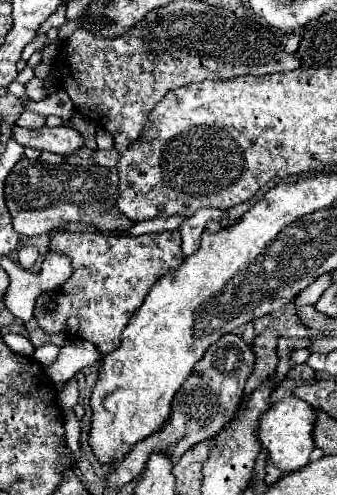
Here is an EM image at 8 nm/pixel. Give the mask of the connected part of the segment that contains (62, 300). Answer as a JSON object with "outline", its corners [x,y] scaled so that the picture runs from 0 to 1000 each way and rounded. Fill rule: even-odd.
{"outline":[[[525,465],[424,477],[169,469],[151,481],[145,505],[175,505],[217,525],[217,558],[169,590],[157,590],[169,626],[139,630],[128,614],[151,594],[122,594],[104,618],[104,642],[134,671],[234,679],[270,691],[294,715],[323,715],[353,699],[365,663],[377,659],[395,630],[424,614],[466,562],[543,529],[537,473]]]}

